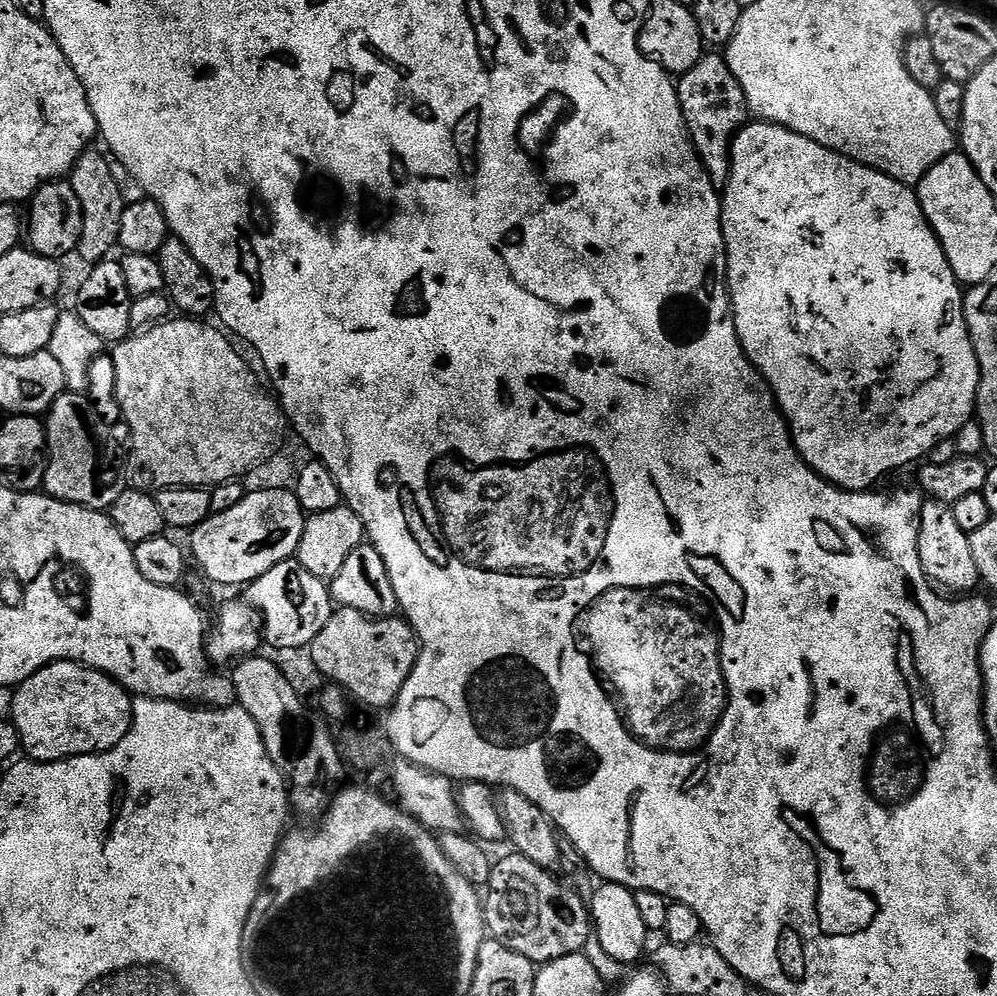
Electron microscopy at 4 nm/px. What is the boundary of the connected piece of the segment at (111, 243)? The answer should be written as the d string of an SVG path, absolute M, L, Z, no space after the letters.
M89 150L82 153L70 173L70 183L74 194L78 194L78 202L82 202L84 215L78 256L81 256L88 266L98 264L113 255L112 247L115 249L120 239L122 214L126 207L122 190L118 190L118 182L114 182L109 157L101 152Z

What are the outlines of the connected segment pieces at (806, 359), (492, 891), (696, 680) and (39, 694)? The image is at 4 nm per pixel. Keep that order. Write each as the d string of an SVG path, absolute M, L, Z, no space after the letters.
M749 122L732 139L732 174L728 179L728 183L723 185L722 188L720 217L722 218L726 250L728 251L728 294L732 302L732 317L734 318L734 326L740 339L740 345L743 346L744 352L748 355L748 361L759 370L769 388L776 393L776 403L779 404L780 411L783 412L785 420L788 421L788 431L792 434L792 441L796 444L801 458L822 479L830 481L838 488L845 488L848 492L867 492L875 489L879 485L876 483L887 472L892 472L895 468L904 468L907 464L914 463L915 460L921 459L920 461L923 461L925 457L932 453L934 446L938 446L938 442L953 439L956 432L962 430L962 426L966 426L968 420L973 419L976 411L976 399L980 393L980 363L978 362L978 354L972 345L972 339L968 333L966 318L964 317L965 293L962 291L960 279L956 277L954 270L950 270L950 262L942 250L940 239L937 238L934 230L928 224L926 214L920 205L920 199L909 185L898 182L894 178L890 178L873 168L868 168L864 164L859 164L857 160L852 160L850 157L841 154L841 152L830 150L794 130L783 128L781 124Z
M511 854L505 860L496 860L492 866L492 876L486 885L486 895L483 897L484 922L491 939L499 940L510 950L530 958L533 964L543 966L551 960L566 958L583 953L586 942L594 935L590 908L576 892L571 892L563 879L555 880L553 873L542 866L534 866L530 858L519 854Z
M664 580L655 588L610 586L606 603L598 603L597 597L590 596L590 610L596 610L597 617L603 618L608 612L608 632L594 634L594 644L602 668L614 678L612 682L624 700L624 708L630 708L630 724L640 728L650 740L660 740L660 744L680 750L700 744L708 734L696 732L696 724L708 724L702 714L712 712L710 722L714 722L722 702L728 702L728 694L720 690L718 650L712 650L718 646L716 642L710 646L712 642L706 638L708 626L702 627L682 601L673 603L660 596L664 588L682 587L686 587L684 580Z
M71 660L58 664L48 664L38 670L26 682L22 682L14 692L10 719L20 735L20 746L27 759L37 762L67 760L69 756L94 756L97 752L109 752L132 729L134 700L125 689L110 676L95 672Z

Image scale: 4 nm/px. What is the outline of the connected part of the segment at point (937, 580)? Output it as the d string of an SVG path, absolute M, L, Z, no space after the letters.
M931 498L923 502L925 504L918 508L916 549L924 575L939 589L950 591L947 593L958 596L973 593L979 587L981 578L971 553L969 533L959 529L949 505Z

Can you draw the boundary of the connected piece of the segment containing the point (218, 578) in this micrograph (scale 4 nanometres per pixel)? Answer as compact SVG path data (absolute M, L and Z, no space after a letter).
M284 488L262 490L261 493L247 493L242 498L242 502L238 502L238 506L230 506L230 510L225 512L213 512L197 528L191 529L191 559L195 567L197 564L216 584L250 585L258 578L262 578L266 570L274 570L274 566L295 557L298 542L302 542L305 519L304 507L298 502L295 491Z

